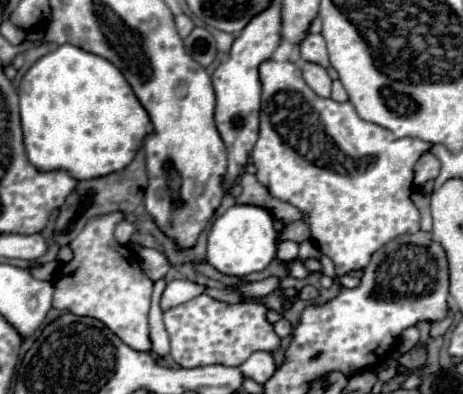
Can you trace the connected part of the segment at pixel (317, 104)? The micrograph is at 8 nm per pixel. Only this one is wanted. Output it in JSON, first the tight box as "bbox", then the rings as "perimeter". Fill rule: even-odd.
{"bbox":[251,60,431,276],"perimeter":[[[265,60],[259,66],[259,78],[263,84],[261,128],[259,140],[251,152],[257,180],[271,196],[303,212],[303,220],[311,226],[313,240],[319,250],[333,260],[337,276],[365,270],[369,258],[385,246],[385,242],[419,230],[421,216],[409,194],[413,192],[413,166],[431,144],[417,138],[393,138],[389,130],[361,120],[351,102],[335,102],[317,96],[305,84],[301,70],[293,62]]]}

